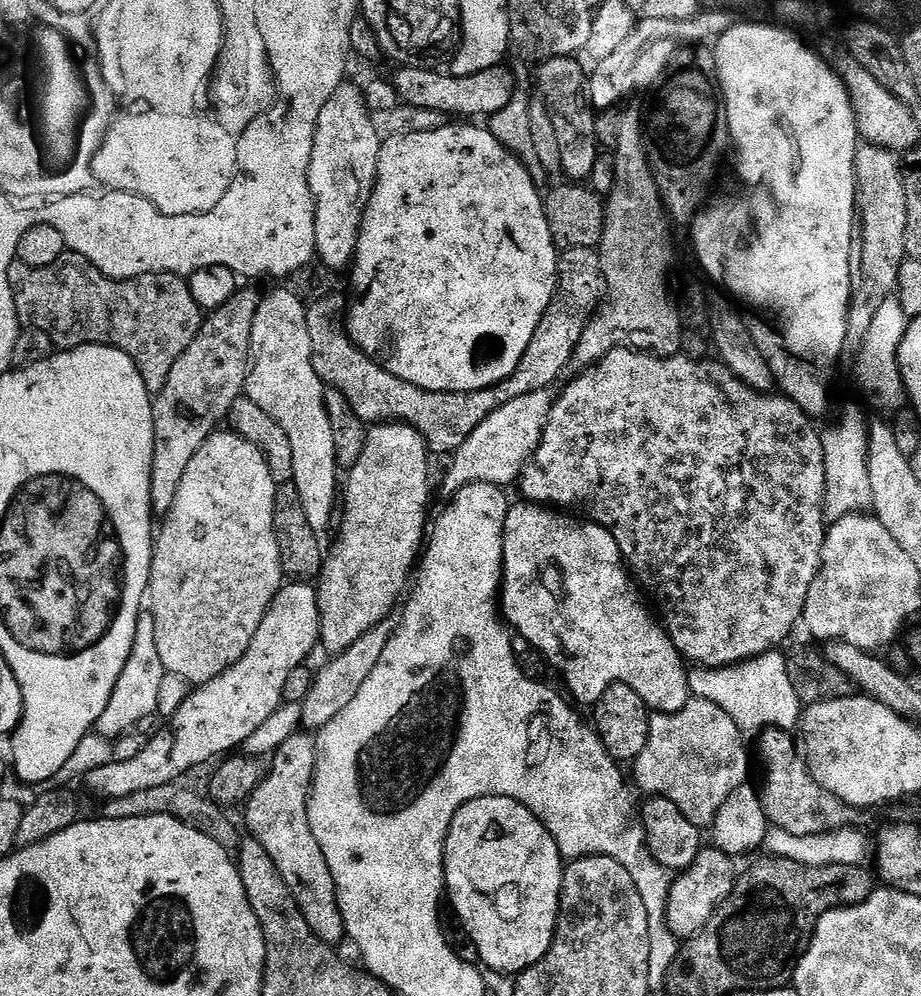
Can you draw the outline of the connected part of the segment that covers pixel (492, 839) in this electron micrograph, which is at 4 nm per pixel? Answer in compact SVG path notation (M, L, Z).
M495 797L480 798L474 802L466 802L466 806L462 806L462 810L458 810L458 814L454 814L453 824L449 828L448 837L444 839L444 886L446 889L446 900L447 903L452 903L452 908L456 911L456 916L460 919L460 924L464 927L465 934L472 939L472 944L476 947L477 954L480 955L481 961L479 960L479 963L489 973L492 971L523 974L547 957L551 950L552 938L557 929L556 919L560 913L560 895L562 894L562 878L564 877L565 867L566 860L560 855L559 846L556 844L555 838L547 831L539 817L534 815L527 806L517 806L515 803L505 802L503 799Z

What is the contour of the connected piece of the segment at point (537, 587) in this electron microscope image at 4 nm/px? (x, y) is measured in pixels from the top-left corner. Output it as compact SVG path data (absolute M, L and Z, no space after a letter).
M538 504L511 505L506 516L504 526L504 579L500 592L500 604L505 621L534 648L536 648L556 669L560 670L573 698L580 704L595 705L602 698L604 692L612 685L622 684L632 688L649 711L660 713L678 713L688 704L691 688L688 684L688 668L674 646L671 635L652 618L649 610L644 606L645 597L641 589L633 582L629 571L623 564L620 547L613 535L604 527L598 527L591 522L572 524L567 513Z

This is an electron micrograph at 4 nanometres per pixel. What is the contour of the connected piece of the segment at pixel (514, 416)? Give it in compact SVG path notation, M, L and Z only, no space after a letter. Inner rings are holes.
M532 396L526 399L511 400L511 402L500 405L475 428L470 438L453 453L454 462L444 478L444 490L448 496L454 496L460 489L470 485L508 486L519 478L527 460L529 463L533 459L534 453L542 441L546 418L543 413L539 414L540 406L536 399L538 398Z

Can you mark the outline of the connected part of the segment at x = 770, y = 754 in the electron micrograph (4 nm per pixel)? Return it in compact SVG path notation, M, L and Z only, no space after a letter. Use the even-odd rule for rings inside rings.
M766 728L759 733L758 739L760 760L764 763L764 785L758 791L758 801L769 825L795 836L822 834L845 827L847 820L844 819L850 815L849 809L839 800L833 800L814 782L798 751L793 733L778 728Z

